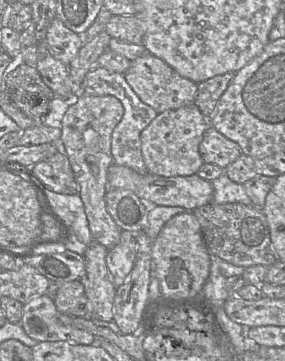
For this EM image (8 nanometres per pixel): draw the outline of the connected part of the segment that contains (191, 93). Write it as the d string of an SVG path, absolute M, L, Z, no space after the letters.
M145 52L142 56L131 61L124 77L140 100L152 107L157 114L167 110L175 110L195 102L197 84L182 77L164 61Z

